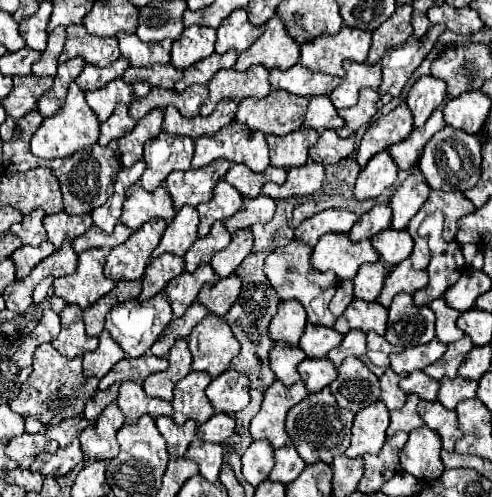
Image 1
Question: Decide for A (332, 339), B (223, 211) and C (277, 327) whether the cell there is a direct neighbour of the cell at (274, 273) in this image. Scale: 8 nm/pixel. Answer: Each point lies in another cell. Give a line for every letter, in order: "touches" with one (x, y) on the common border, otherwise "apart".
A: touches (320, 324)
B: apart
C: touches (300, 303)

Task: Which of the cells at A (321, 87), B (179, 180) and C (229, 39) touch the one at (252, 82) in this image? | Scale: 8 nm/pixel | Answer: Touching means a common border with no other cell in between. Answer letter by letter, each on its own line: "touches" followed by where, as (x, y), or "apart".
A: touches (269, 79)
B: apart
C: apart

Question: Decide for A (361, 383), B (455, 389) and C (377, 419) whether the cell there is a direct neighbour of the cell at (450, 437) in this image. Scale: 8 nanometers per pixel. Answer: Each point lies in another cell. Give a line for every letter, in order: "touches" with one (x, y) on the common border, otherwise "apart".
A: apart
B: touches (444, 405)
C: apart

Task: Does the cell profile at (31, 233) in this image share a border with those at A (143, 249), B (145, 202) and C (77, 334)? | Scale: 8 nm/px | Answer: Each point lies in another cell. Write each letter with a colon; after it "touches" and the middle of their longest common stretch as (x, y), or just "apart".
A: apart
B: apart
C: apart

